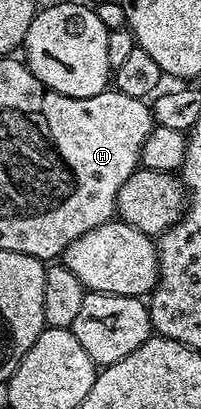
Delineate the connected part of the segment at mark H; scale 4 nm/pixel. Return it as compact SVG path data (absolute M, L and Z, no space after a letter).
M46 89L43 97L39 97L39 109L47 113L47 122L51 121L51 129L55 129L55 138L51 140L54 150L61 156L72 175L79 173L79 193L75 193L67 204L51 213L51 217L71 217L75 209L83 213L95 213L95 217L112 220L116 216L115 204L121 187L125 187L125 179L140 168L139 156L145 139L153 128L153 109L144 99L134 98L118 91L104 91L88 97L70 97L61 95L52 89Z

